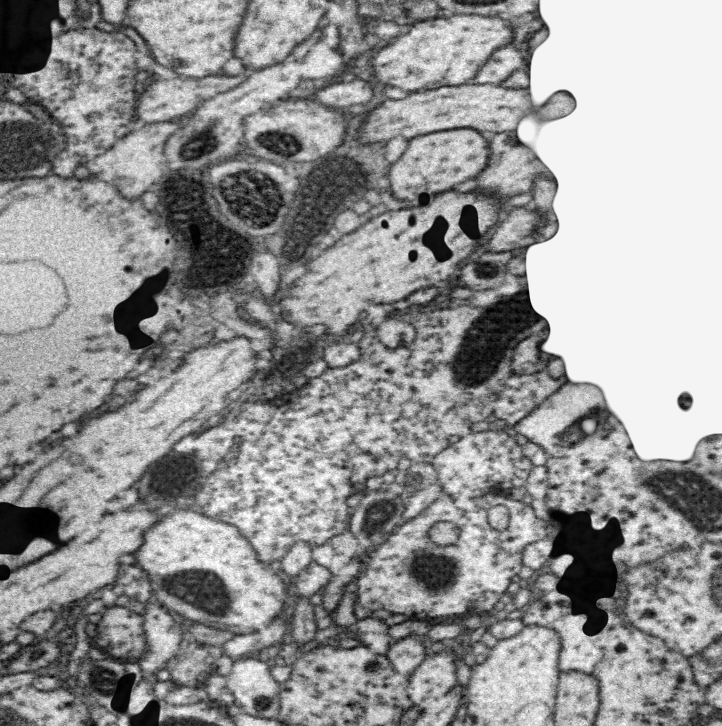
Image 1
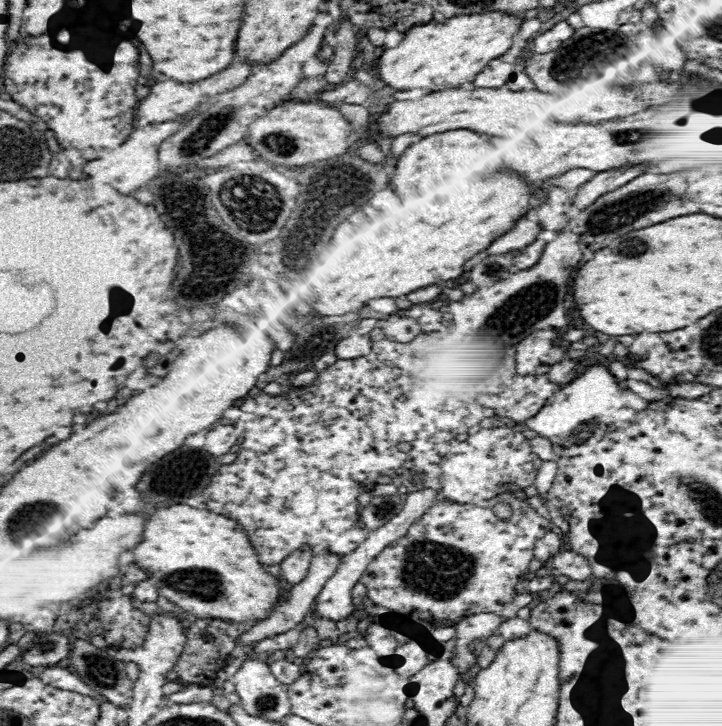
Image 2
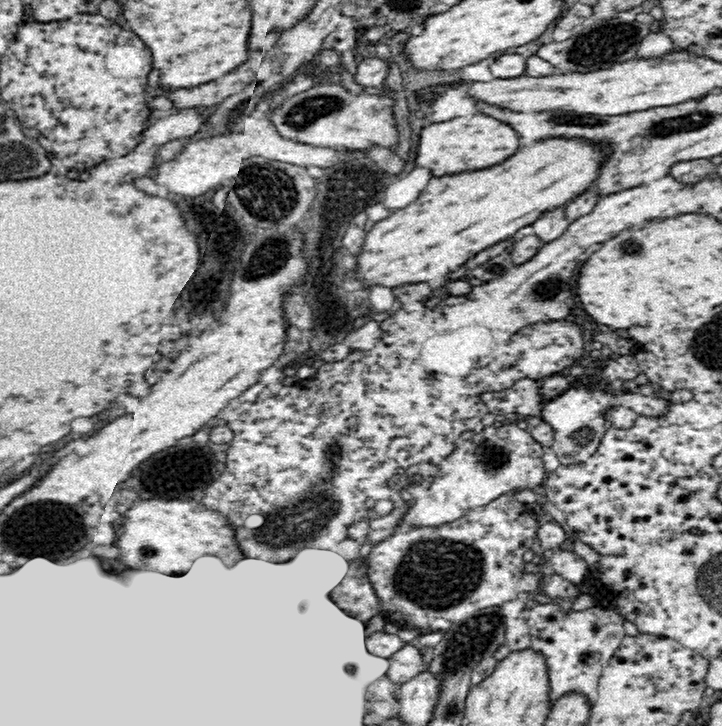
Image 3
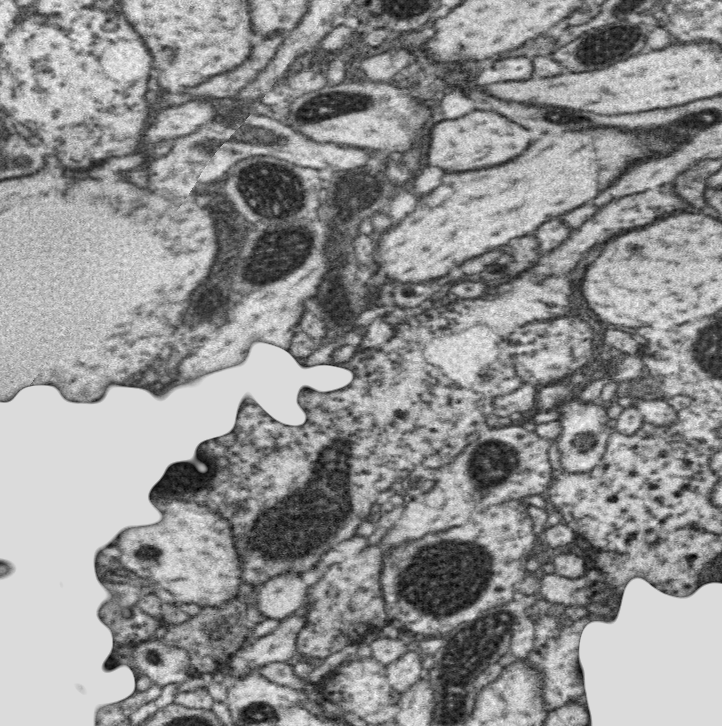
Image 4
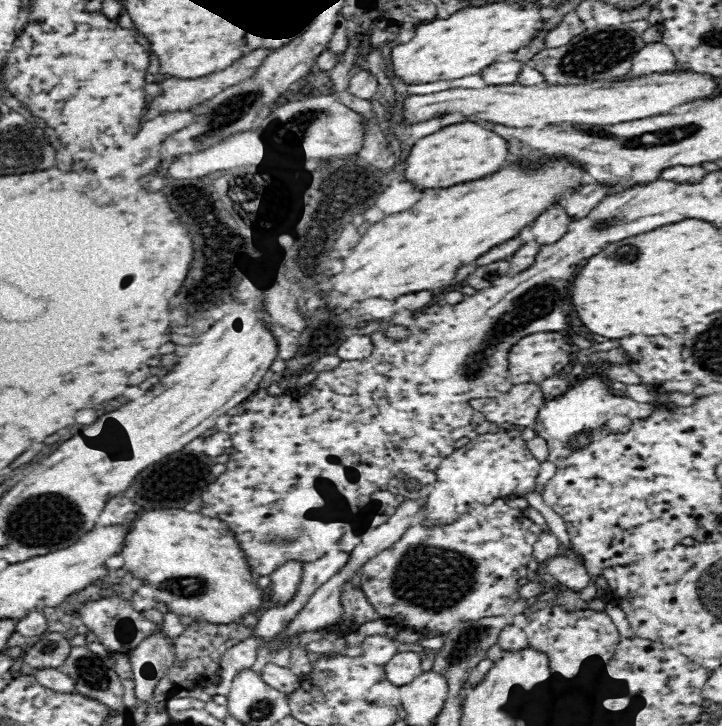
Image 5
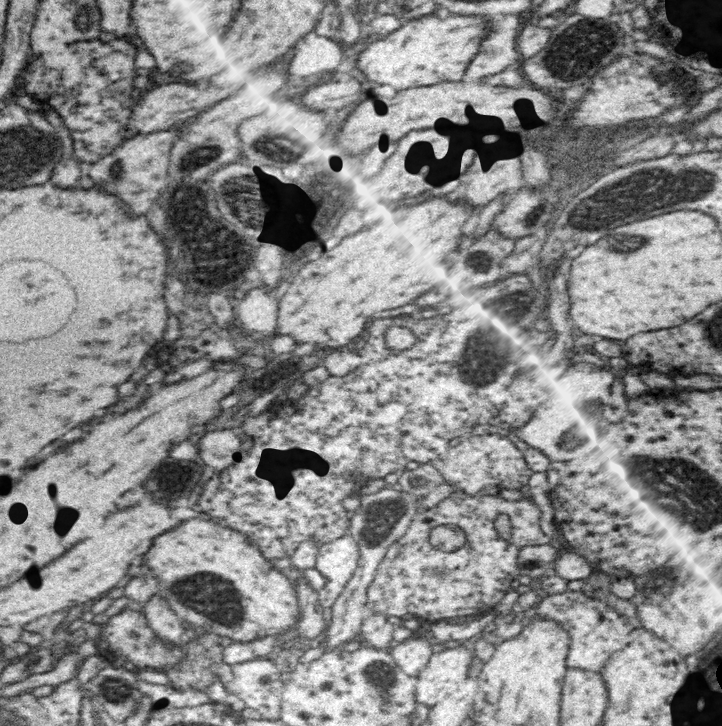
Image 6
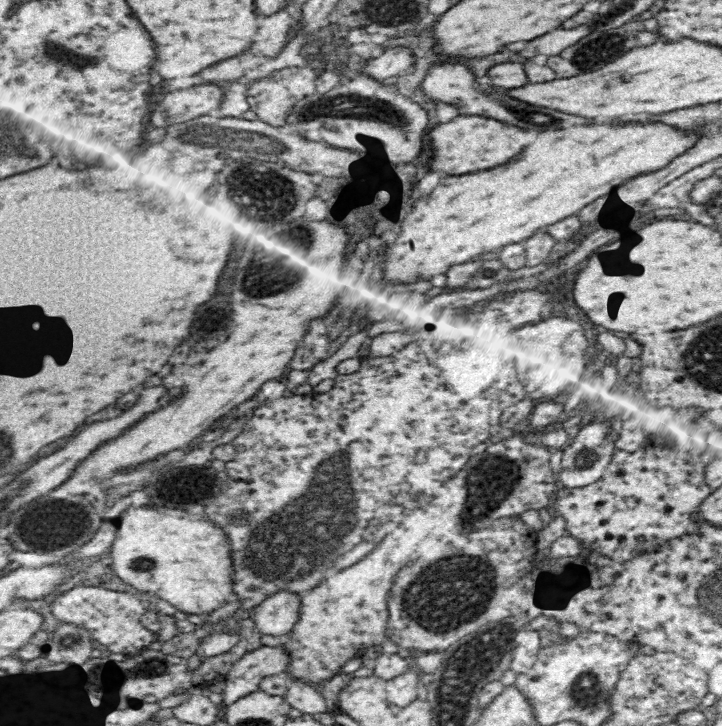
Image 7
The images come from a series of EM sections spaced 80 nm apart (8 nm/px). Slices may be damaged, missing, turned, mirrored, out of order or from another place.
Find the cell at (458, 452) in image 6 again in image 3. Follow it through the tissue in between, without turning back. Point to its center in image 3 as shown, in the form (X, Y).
(497, 461)

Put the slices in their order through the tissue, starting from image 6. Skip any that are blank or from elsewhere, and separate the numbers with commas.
6, 1, 2, 5, 3, 4, 7

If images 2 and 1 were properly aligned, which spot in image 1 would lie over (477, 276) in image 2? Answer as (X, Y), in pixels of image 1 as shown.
(472, 280)

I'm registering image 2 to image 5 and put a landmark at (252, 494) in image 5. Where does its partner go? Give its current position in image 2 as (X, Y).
(257, 490)

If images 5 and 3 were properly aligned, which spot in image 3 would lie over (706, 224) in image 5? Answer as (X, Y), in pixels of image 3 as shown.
(708, 215)

